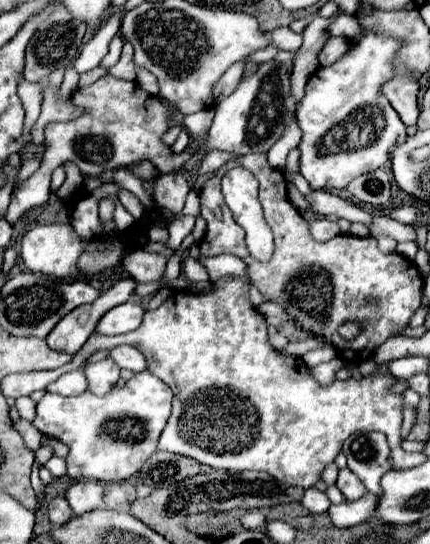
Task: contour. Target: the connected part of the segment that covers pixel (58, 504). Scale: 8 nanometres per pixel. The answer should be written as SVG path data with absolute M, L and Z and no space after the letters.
M57 495L57 499L53 499L53 511L49 511L49 519L55 527L65 525L69 519L73 517L73 511L69 509L69 503L65 501L63 495Z

